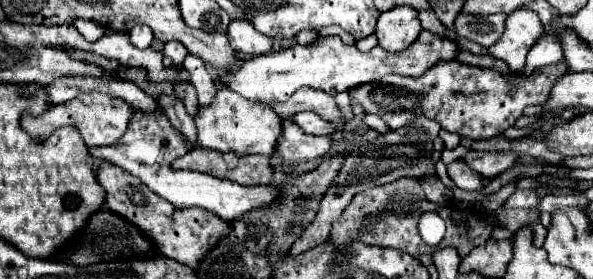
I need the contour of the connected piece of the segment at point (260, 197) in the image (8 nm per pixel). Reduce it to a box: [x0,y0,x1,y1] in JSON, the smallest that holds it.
[90,113,278,221]

